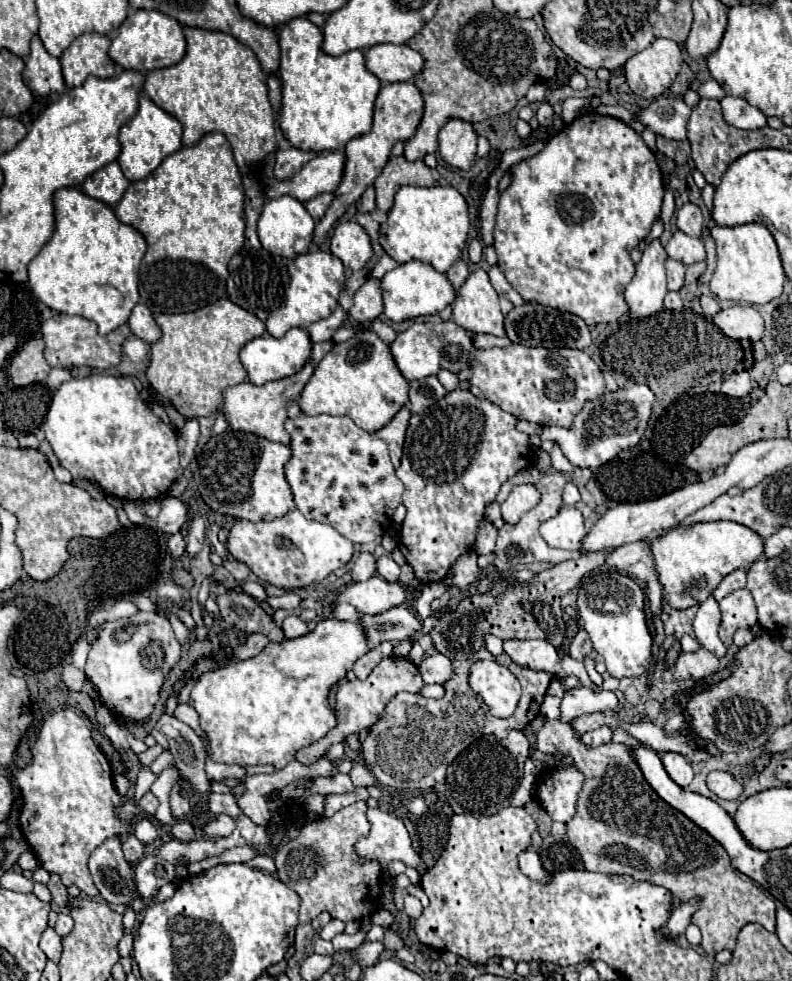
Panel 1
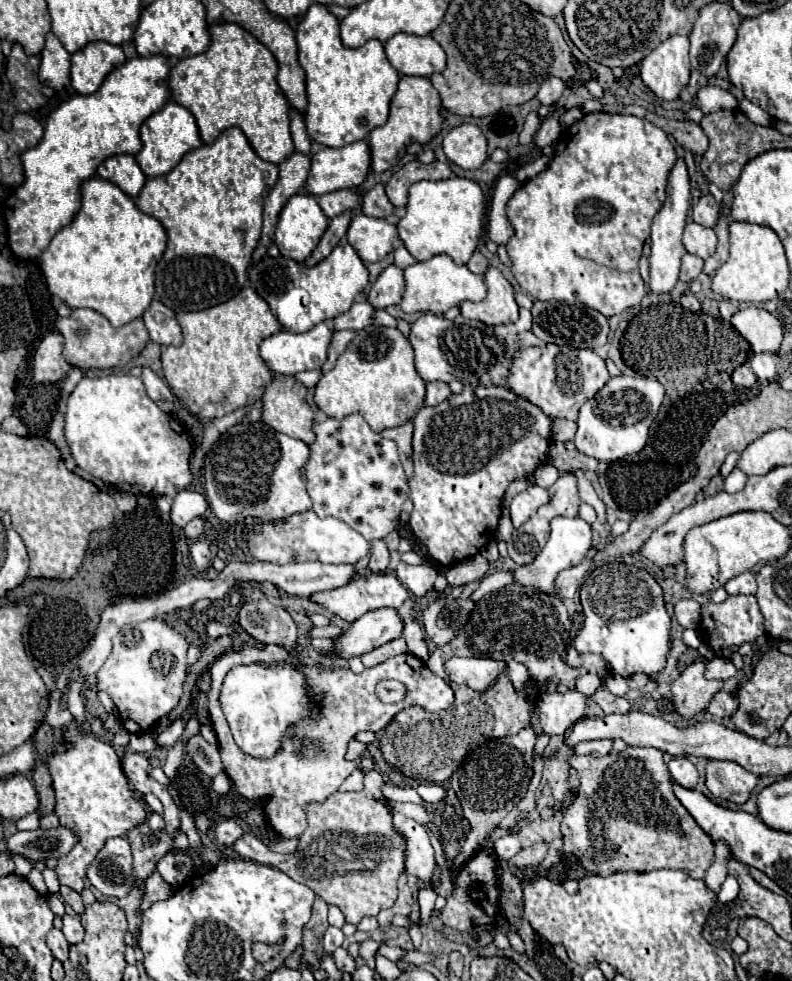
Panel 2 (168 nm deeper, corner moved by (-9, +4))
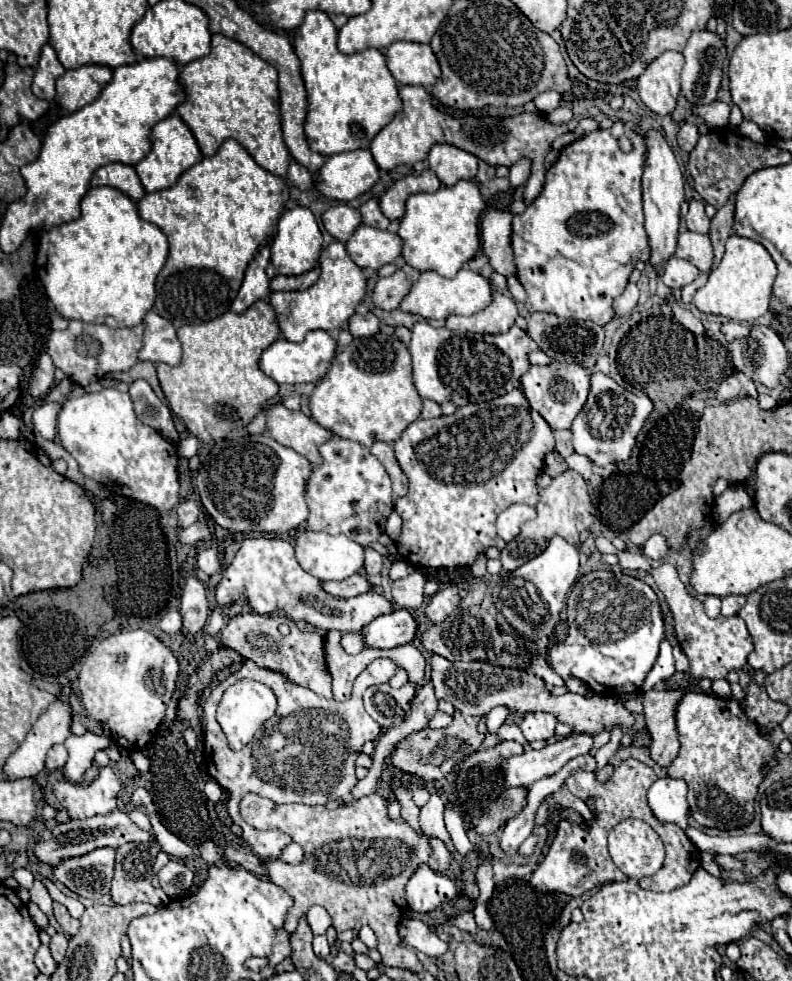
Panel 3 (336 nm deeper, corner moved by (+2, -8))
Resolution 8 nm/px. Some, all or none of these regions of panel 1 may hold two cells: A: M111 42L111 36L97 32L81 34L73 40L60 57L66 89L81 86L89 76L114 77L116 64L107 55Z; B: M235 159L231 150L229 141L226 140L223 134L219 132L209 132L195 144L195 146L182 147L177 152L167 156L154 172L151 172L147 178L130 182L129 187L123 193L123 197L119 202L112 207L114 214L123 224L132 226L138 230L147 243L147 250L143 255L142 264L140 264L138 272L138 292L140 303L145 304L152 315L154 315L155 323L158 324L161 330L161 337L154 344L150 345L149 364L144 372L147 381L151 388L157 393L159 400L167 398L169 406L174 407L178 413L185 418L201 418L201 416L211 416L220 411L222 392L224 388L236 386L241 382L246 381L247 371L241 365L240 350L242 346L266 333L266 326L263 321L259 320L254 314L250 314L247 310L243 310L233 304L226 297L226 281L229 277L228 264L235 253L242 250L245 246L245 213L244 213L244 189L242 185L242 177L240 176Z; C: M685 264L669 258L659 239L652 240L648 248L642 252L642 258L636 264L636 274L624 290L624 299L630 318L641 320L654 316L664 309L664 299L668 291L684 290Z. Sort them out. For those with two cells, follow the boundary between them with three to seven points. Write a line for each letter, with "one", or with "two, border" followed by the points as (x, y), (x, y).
A: one
B: two, border (225, 297), (223, 296), (212, 303), (192, 311), (157, 313), (154, 315)
C: two, border (667, 256), (664, 259), (663, 267), (665, 269), (666, 288), (668, 290)

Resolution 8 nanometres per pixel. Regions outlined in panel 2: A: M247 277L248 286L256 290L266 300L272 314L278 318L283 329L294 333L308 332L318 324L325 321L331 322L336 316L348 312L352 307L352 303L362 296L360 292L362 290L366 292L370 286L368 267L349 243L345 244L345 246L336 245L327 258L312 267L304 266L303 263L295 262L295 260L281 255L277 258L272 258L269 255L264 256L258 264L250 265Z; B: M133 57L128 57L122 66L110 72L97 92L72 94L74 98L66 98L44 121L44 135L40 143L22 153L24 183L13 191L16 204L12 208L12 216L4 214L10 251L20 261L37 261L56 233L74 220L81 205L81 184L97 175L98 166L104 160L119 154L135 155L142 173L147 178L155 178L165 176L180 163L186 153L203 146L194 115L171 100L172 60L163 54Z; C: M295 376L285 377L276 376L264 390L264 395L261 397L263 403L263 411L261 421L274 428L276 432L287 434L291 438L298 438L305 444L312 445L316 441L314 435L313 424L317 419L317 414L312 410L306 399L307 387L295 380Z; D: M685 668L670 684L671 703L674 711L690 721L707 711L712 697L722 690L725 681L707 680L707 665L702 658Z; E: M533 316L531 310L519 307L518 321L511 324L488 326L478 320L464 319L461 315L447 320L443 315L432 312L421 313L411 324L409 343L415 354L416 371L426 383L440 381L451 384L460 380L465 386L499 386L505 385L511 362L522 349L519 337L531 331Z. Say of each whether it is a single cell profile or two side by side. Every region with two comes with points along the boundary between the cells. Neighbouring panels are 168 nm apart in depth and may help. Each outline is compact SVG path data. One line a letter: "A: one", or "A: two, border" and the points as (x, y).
A: one
B: two, border (170, 100), (152, 113), (139, 127), (141, 147), (135, 155)
C: one
D: one
E: one

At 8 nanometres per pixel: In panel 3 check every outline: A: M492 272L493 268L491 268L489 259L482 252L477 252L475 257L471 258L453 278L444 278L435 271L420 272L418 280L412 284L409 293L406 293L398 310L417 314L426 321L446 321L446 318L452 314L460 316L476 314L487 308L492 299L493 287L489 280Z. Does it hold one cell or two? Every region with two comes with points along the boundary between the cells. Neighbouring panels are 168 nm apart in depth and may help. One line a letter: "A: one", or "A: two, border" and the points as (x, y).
A: two, border (465, 267), (469, 267), (488, 279)

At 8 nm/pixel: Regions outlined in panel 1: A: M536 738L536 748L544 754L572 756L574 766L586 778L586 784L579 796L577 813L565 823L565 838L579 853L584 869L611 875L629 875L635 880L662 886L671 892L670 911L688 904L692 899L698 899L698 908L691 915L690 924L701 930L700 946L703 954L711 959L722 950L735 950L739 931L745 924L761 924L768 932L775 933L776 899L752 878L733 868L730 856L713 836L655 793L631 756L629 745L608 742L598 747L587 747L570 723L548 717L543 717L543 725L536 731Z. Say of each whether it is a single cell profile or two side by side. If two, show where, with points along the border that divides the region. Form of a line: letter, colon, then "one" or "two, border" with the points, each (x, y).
A: one

